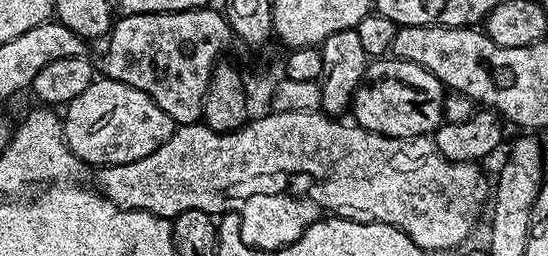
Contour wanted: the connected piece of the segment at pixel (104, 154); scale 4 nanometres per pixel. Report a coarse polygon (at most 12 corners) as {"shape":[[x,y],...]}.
{"shape":[[95,79],[63,109],[77,160],[151,155],[174,123],[127,83]]}

